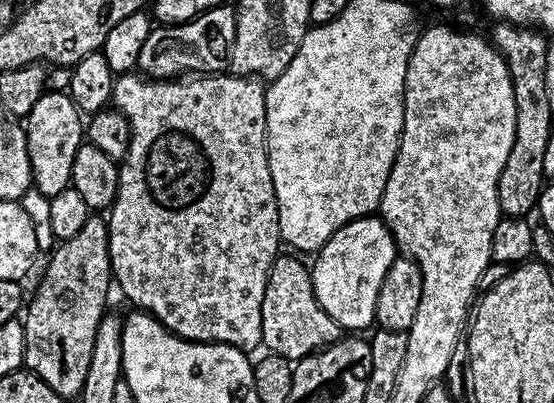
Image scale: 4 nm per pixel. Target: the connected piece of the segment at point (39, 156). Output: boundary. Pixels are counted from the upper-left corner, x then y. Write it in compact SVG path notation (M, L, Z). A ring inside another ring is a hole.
M68 92L41 94L39 103L31 107L29 116L24 118L27 130L25 142L29 152L29 171L32 188L43 196L51 198L59 191L70 188L71 163L75 163L75 151L83 144L83 114L75 107Z

